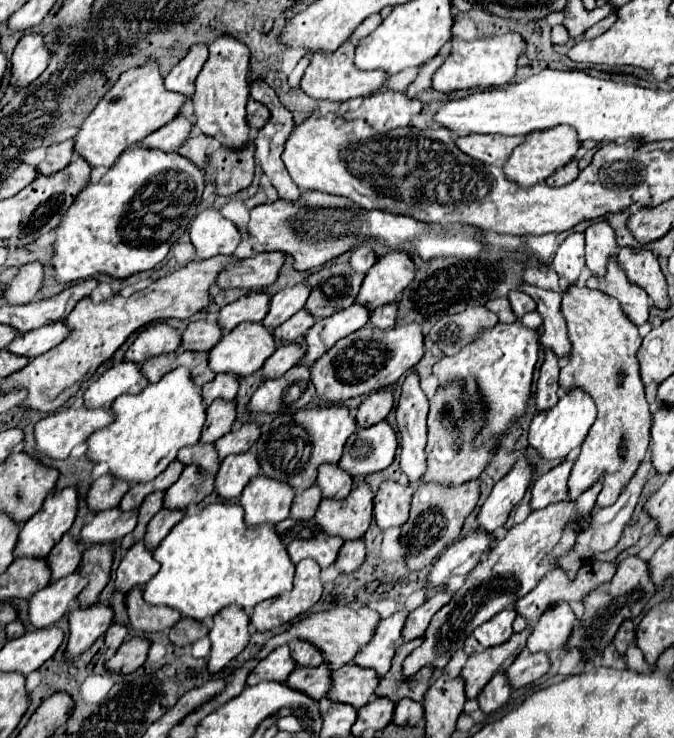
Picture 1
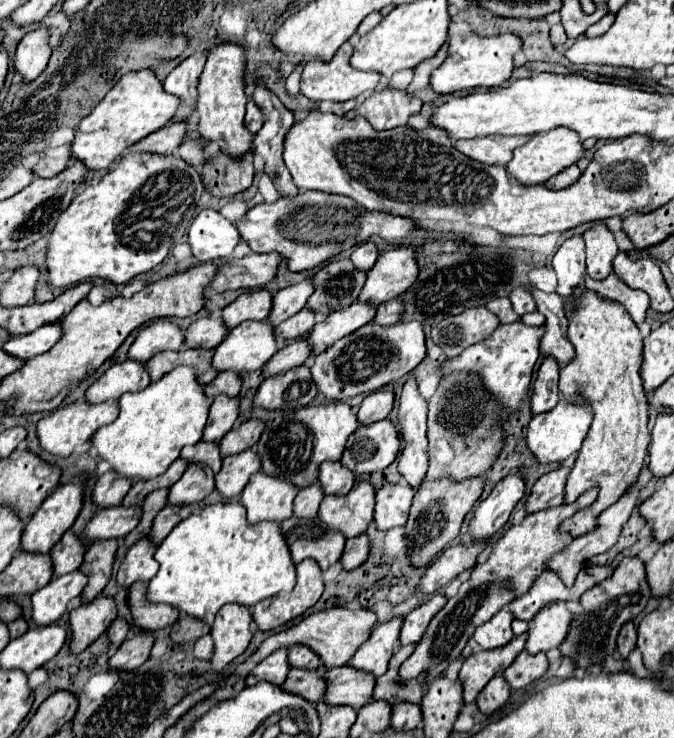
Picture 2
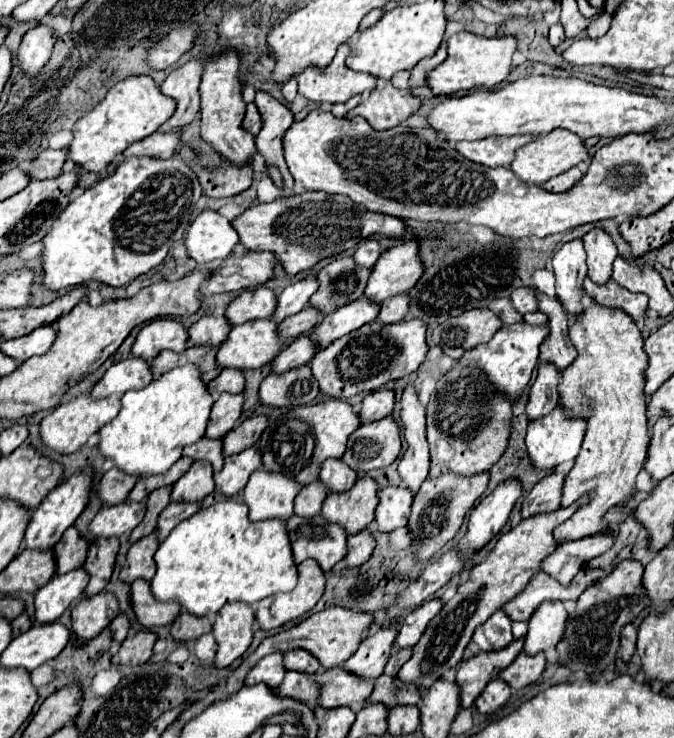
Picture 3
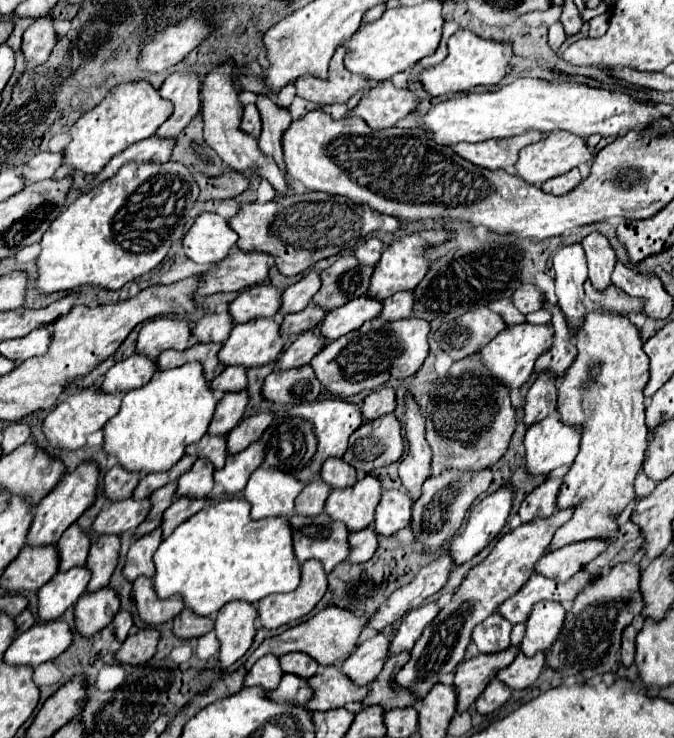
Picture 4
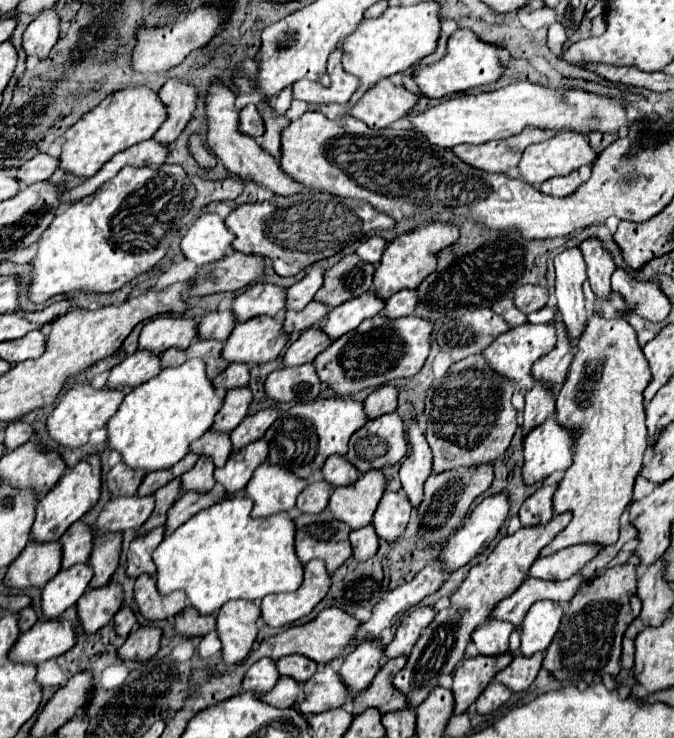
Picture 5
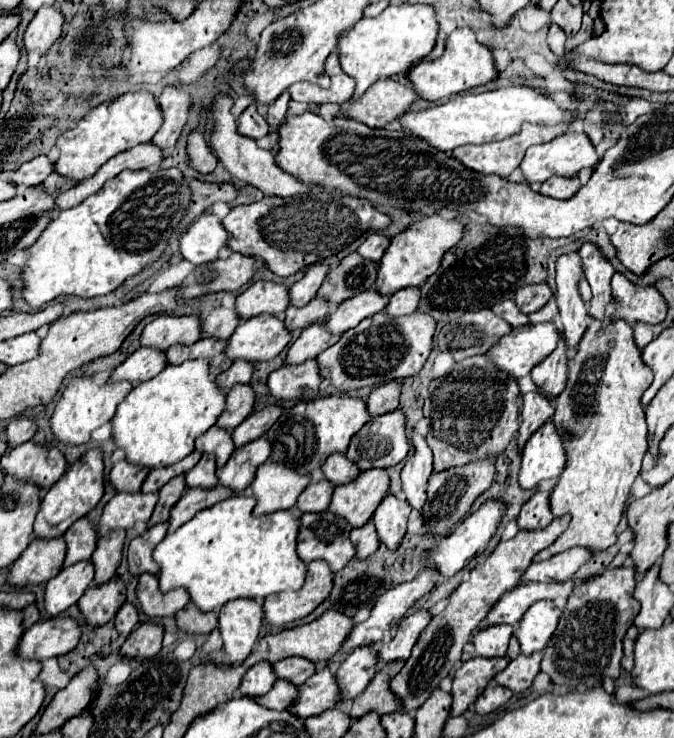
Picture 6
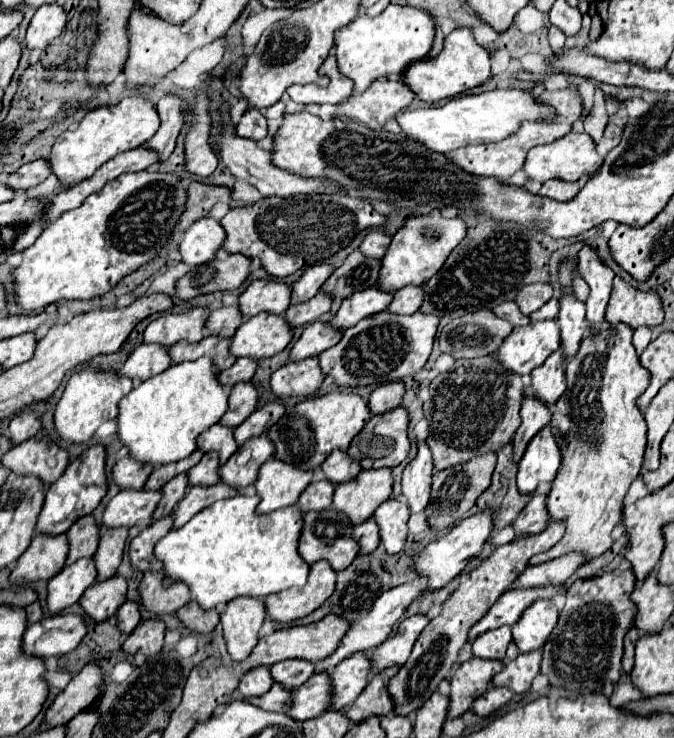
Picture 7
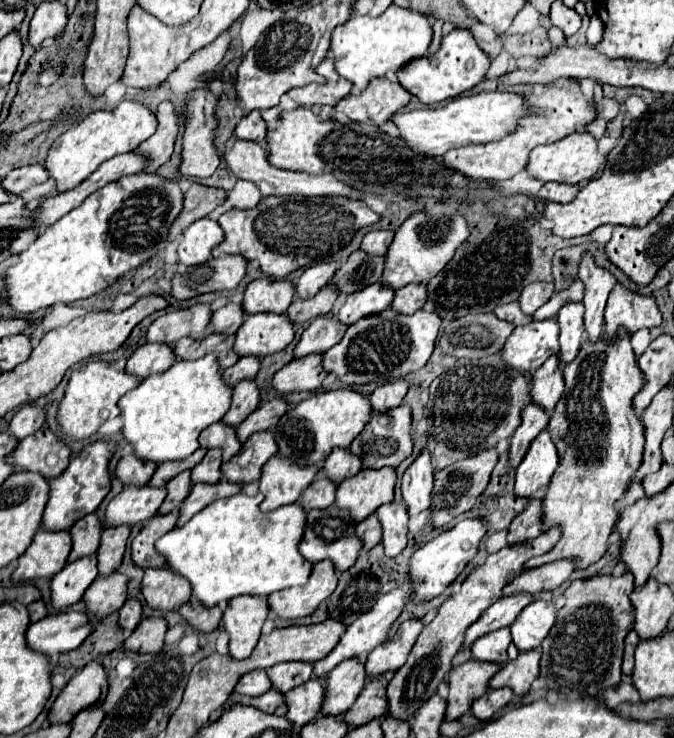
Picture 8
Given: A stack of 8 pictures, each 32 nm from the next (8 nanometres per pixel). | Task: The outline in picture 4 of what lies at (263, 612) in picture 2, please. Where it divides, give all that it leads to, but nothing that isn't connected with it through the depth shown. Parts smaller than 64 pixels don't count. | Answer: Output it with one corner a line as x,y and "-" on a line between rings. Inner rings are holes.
320,560
302,564
302,582
294,592
272,594
260,600
258,614
264,628
280,628
292,620
306,616
324,596
328,578

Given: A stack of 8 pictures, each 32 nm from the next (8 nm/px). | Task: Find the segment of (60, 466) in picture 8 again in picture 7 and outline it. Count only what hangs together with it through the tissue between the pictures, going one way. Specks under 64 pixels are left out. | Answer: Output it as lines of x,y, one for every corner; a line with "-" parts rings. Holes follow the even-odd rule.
28,438
14,446
4,458
4,466
14,474
36,474
44,484
52,484
68,466
70,458
52,438
-
54,454
54,468
50,456

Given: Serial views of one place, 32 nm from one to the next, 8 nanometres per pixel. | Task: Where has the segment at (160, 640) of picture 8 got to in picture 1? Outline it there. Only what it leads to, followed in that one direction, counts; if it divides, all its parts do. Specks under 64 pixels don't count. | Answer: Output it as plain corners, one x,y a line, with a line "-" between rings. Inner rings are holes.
134,636
116,650
116,654
106,662
106,668
116,674
130,674
144,664
148,650
150,640
144,636

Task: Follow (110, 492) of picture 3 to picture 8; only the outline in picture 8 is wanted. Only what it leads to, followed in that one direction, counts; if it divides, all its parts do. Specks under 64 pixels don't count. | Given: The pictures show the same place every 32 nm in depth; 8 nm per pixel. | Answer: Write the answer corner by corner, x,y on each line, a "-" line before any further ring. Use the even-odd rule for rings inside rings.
126,454
122,456
122,460
116,466
116,476
128,486
128,484
146,484
154,470
156,470
156,462
150,460
142,460
136,454

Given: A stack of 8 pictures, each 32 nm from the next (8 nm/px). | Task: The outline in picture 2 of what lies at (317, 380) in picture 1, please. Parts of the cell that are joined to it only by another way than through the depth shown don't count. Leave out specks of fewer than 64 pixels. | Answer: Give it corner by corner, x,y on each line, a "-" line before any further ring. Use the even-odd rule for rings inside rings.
418,320
400,322
394,326
378,326
376,322
368,322
350,336
334,342
326,352
318,354
312,360
310,370
320,394
328,400
346,400
356,394
374,392
388,382
410,374
424,360
424,356
424,326

